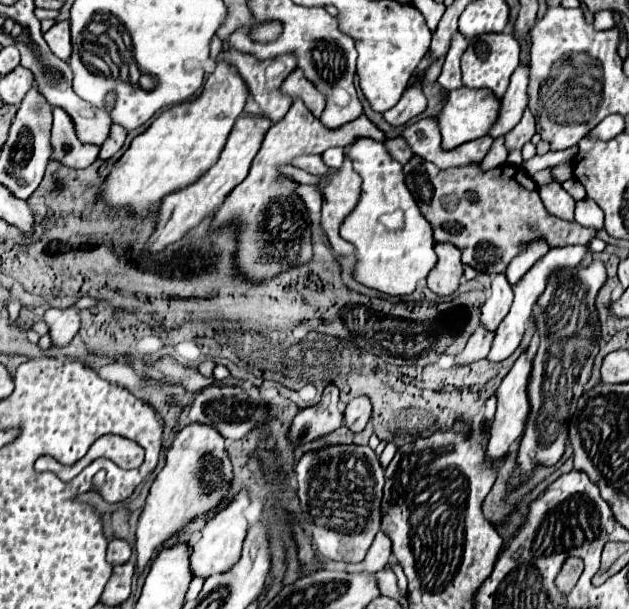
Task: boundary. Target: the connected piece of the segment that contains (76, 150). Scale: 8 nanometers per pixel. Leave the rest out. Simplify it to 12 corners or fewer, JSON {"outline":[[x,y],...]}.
{"outline":[[53,111],[51,159],[87,169],[99,147],[83,145],[71,117]]}

